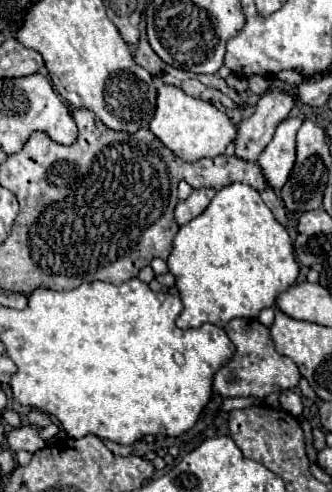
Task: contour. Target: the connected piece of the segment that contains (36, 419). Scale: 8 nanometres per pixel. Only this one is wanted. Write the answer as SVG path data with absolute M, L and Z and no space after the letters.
M31 410L31 412L27 414L27 420L29 420L29 424L33 424L33 426L39 426L39 428L45 428L45 426L49 426L49 424L51 424L51 418L49 418L49 414L45 414L45 412L39 412L39 410Z

